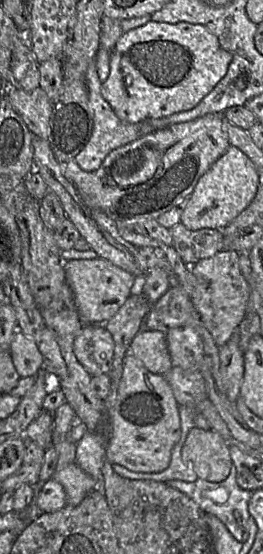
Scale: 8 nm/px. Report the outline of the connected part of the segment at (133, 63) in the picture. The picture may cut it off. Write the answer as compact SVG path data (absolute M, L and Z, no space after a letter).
M153 22L124 33L110 57L110 73L101 85L101 94L115 114L126 123L162 118L194 108L226 75L233 54L220 46L216 35L205 26L188 22Z

